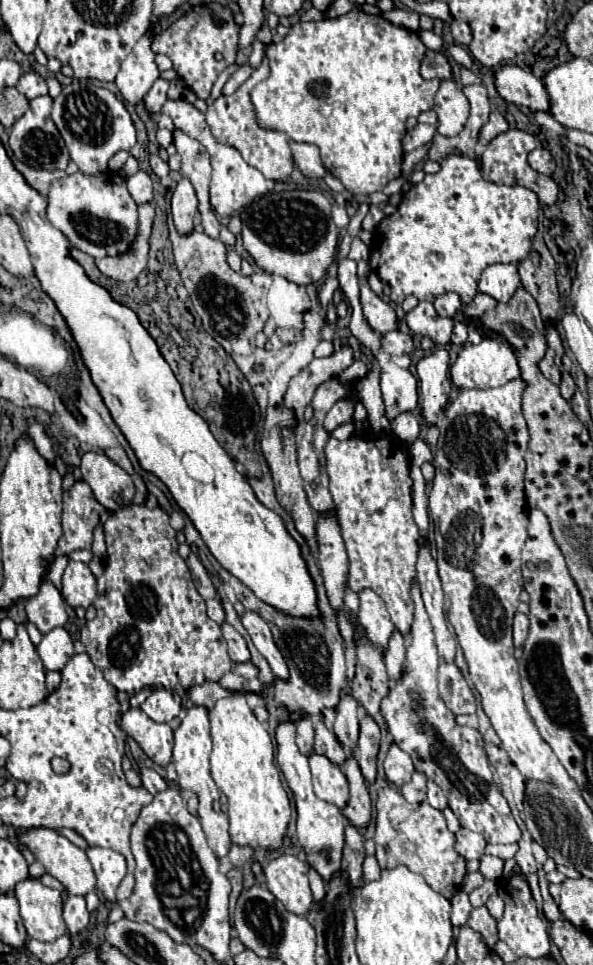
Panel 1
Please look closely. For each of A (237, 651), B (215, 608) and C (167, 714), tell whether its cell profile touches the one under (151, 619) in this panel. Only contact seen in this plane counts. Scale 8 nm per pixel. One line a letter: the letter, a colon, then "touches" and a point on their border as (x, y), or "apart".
A: touches (226, 644)
B: touches (208, 615)
C: touches (165, 689)

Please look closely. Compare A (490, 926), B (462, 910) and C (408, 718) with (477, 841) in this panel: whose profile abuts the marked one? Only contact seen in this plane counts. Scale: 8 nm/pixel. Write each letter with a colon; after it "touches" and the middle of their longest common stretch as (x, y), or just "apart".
A: apart
B: apart
C: touches (477, 832)

